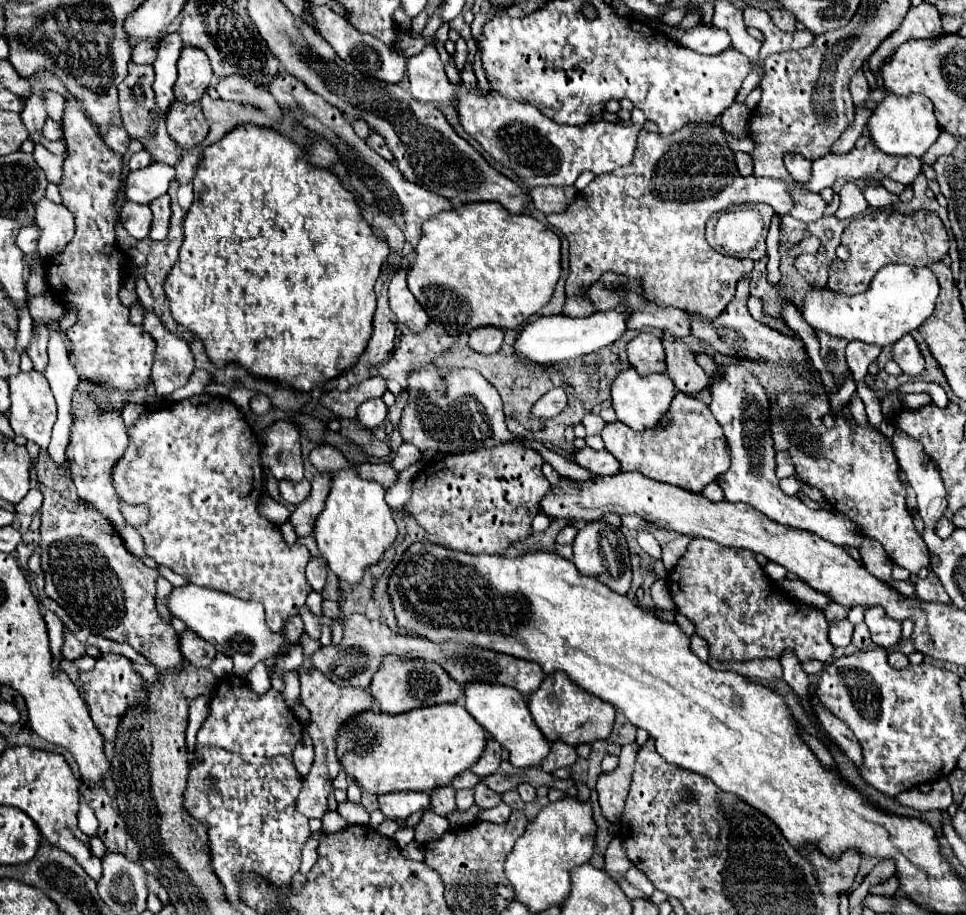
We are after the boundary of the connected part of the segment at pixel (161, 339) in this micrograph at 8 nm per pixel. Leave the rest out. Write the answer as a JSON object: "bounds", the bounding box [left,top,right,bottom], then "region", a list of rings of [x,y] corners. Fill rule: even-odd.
{"bounds":[143,312,195,398],"region":[[[145,312],[143,328],[157,342],[155,364],[153,364],[153,374],[151,374],[153,386],[159,398],[167,398],[175,390],[183,388],[195,370],[191,348],[181,336],[167,330],[165,324],[151,312]]]}

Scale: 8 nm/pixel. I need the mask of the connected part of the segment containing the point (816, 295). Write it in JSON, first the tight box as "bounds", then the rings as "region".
{"bounds":[801,264,939,346],"region":[[[891,264],[875,274],[865,294],[843,296],[835,294],[827,286],[813,286],[813,290],[805,298],[801,314],[803,320],[809,322],[809,326],[813,326],[815,330],[825,330],[831,336],[887,346],[919,328],[933,314],[937,296],[939,284],[929,268]]]}

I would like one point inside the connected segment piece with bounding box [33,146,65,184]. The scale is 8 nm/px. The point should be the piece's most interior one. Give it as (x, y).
(49, 162)

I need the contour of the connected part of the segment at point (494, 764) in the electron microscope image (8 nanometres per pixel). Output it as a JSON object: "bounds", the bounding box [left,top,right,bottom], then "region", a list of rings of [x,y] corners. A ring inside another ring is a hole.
{"bounds":[471,738,503,778],"region":[[[489,738],[483,756],[479,758],[479,762],[475,762],[475,764],[471,766],[471,772],[475,772],[479,778],[491,776],[491,774],[499,768],[499,764],[501,764],[501,756],[499,756],[501,750],[503,750],[501,744],[497,744],[497,740]]]}

